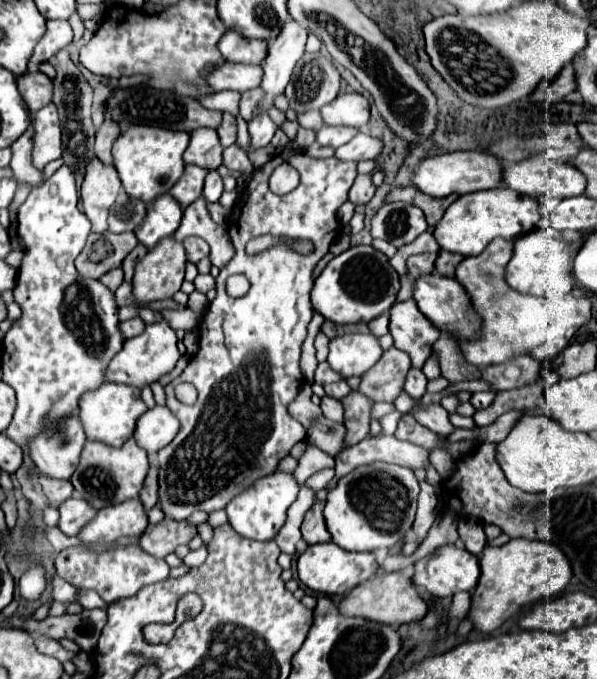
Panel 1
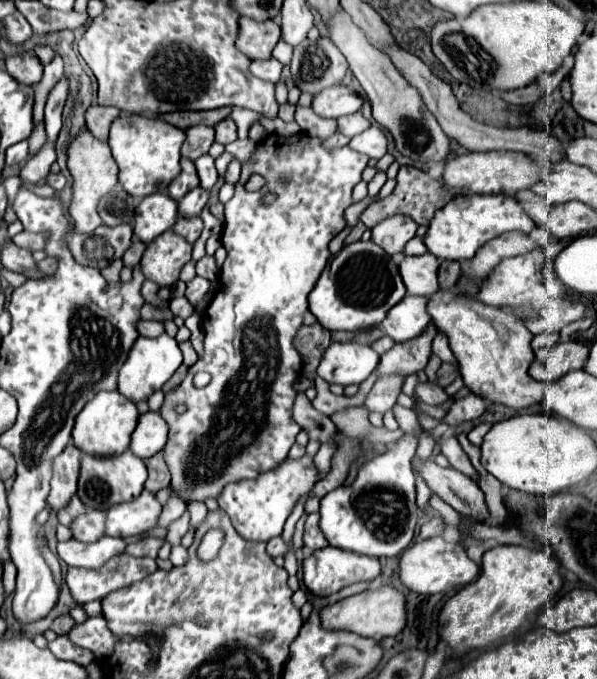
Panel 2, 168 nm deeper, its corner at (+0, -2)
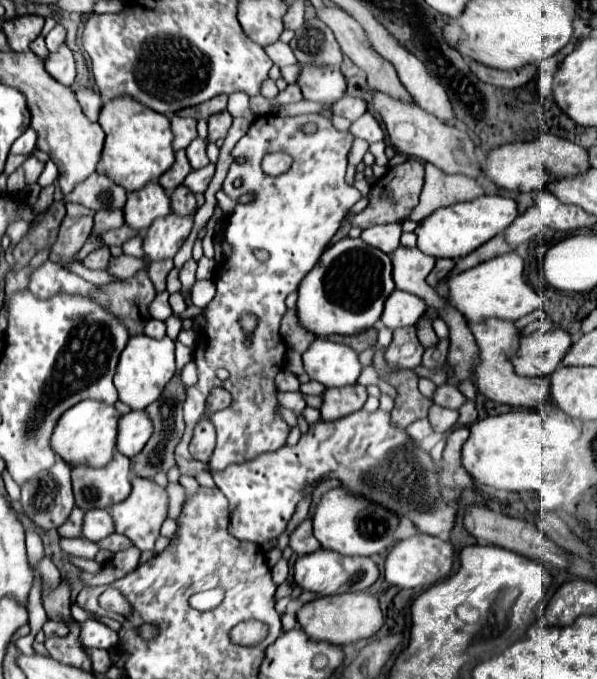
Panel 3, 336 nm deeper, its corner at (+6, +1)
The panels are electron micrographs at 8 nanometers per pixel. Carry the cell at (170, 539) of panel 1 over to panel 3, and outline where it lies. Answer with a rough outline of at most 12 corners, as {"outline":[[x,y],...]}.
{"outline":[[111,534],[99,546],[111,552],[131,548],[123,534]]}

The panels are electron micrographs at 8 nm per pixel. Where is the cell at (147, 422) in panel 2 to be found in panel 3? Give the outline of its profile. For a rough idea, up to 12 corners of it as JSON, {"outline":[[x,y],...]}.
{"outline":[[139,410],[119,418],[117,450],[137,456],[151,438],[151,418]]}

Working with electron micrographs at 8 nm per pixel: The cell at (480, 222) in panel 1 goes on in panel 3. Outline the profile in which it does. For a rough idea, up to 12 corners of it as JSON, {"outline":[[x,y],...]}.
{"outline":[[479,196],[437,208],[417,228],[433,258],[463,258],[517,218],[517,204]]}

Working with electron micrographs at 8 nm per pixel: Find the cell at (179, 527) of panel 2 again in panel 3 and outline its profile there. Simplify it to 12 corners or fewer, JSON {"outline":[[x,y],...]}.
{"outline":[[169,484],[169,518],[177,520],[185,504],[181,484]]}

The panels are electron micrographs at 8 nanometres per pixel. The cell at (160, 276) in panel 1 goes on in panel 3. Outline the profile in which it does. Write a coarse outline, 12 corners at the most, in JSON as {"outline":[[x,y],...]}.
{"outline":[[167,214],[147,228],[145,258],[173,258],[193,226],[193,216]]}

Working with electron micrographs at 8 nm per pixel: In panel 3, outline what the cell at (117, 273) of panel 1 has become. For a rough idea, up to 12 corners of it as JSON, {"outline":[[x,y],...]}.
{"outline":[[107,246],[93,250],[83,266],[107,270],[111,252]]}

